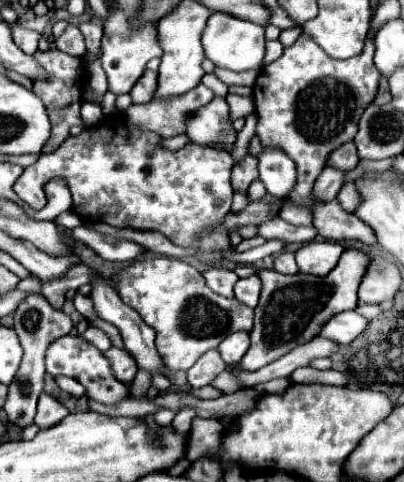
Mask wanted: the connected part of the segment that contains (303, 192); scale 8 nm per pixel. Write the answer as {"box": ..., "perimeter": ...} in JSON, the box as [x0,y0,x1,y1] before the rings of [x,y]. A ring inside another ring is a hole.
{"box":[254,33,380,247],"perimeter":[[[302,33],[292,47],[270,65],[262,67],[254,85],[254,103],[258,115],[256,133],[264,145],[284,149],[296,163],[298,177],[288,199],[312,211],[316,231],[328,241],[362,241],[368,247],[376,245],[374,229],[354,213],[342,209],[338,199],[320,203],[314,195],[314,183],[326,167],[328,157],[340,145],[352,141],[358,131],[362,111],[374,101],[378,91],[380,71],[372,63],[374,39],[366,39],[364,51],[358,57],[344,61],[332,59],[318,47],[312,37]]]}

